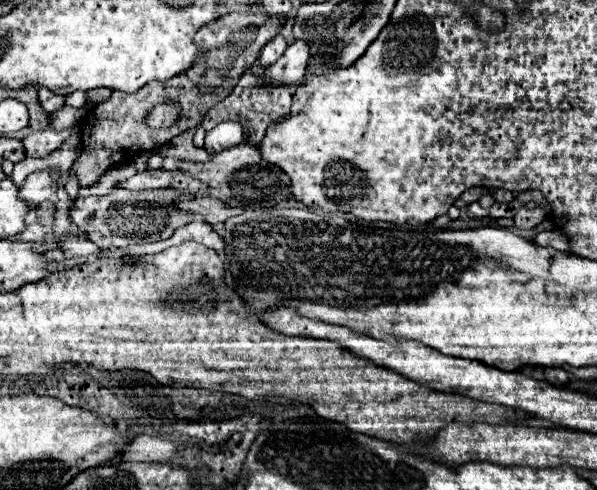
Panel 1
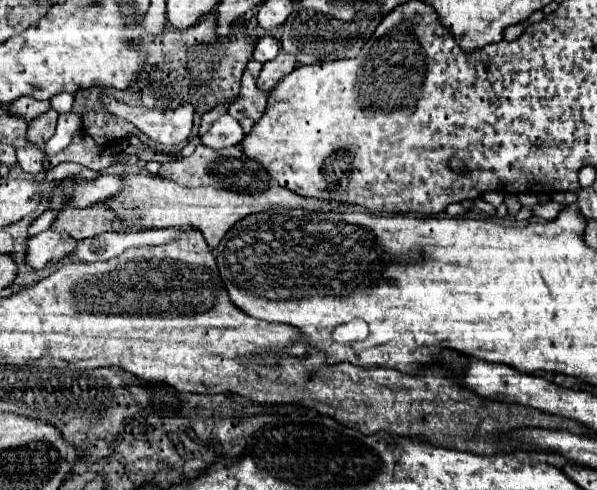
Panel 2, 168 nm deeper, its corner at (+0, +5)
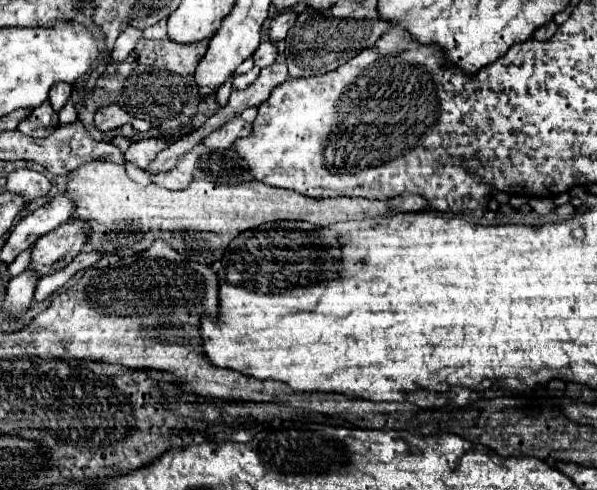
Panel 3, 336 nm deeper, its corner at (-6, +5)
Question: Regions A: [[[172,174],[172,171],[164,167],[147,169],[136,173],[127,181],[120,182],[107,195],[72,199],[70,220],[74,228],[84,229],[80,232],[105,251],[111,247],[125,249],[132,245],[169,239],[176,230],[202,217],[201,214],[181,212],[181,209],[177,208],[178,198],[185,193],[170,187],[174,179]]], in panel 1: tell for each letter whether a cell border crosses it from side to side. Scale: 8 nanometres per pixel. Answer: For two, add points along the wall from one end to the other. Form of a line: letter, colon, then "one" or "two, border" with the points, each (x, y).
A: two, border (118, 185), (134, 190), (169, 187)

